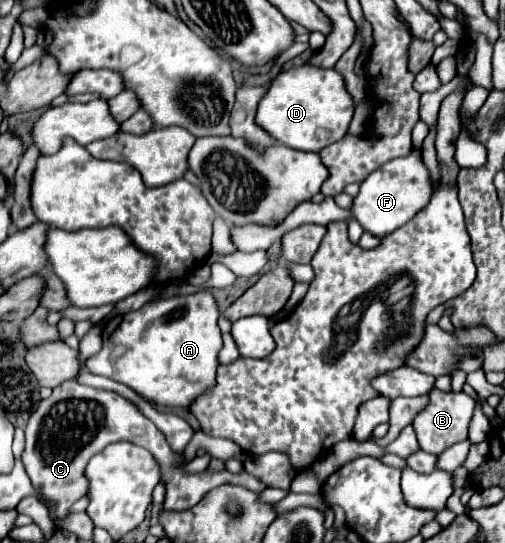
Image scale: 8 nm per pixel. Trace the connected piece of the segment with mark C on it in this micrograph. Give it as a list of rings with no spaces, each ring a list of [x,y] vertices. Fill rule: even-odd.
[[[70,379],[54,387],[52,395],[48,399],[42,399],[38,409],[30,415],[26,429],[26,447],[22,453],[22,461],[34,489],[42,495],[44,501],[52,503],[52,507],[48,509],[52,521],[66,519],[70,507],[78,499],[88,495],[86,489],[90,487],[90,483],[84,475],[84,469],[90,457],[100,453],[106,445],[118,441],[140,445],[154,455],[160,467],[160,481],[166,485],[164,509],[182,511],[194,507],[206,491],[222,483],[238,483],[254,491],[266,489],[266,485],[260,479],[256,479],[246,471],[230,473],[226,469],[224,471],[206,469],[204,473],[188,473],[184,455],[172,451],[164,433],[148,417],[144,417],[130,399],[118,395],[116,391],[98,391]]]

